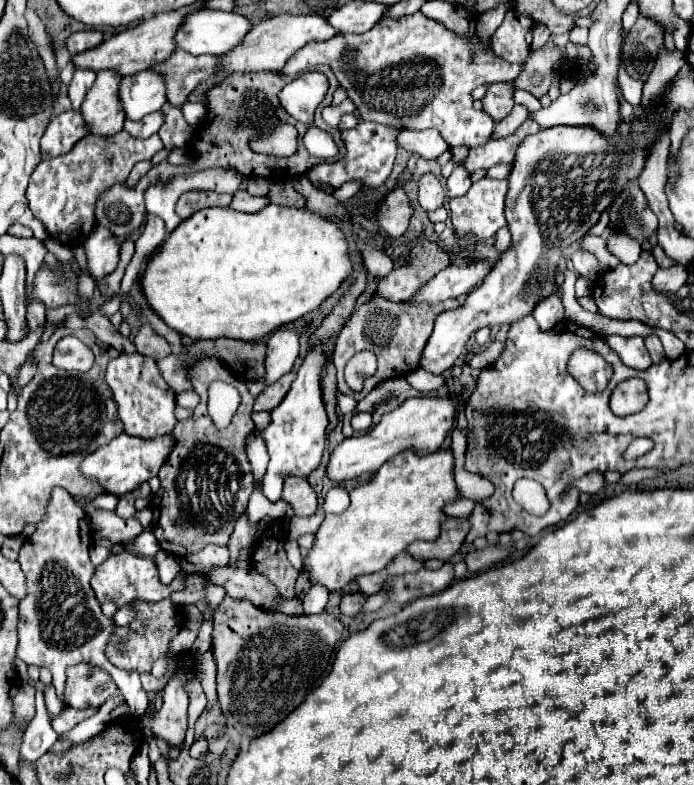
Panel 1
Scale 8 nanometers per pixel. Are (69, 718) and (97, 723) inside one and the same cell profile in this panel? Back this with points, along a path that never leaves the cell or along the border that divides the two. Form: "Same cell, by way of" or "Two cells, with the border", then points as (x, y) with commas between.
Two cells, with the border (59, 736), (74, 729), (74, 727), (76, 727), (76, 725), (78, 725), (80, 722), (96, 715), (96, 713), (98, 713), (98, 708)

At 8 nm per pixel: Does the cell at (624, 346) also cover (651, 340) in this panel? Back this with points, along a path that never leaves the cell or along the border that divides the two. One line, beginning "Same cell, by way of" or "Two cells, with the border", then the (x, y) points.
Two cells, with the border (645, 338), (645, 344), (648, 348), (653, 364)

